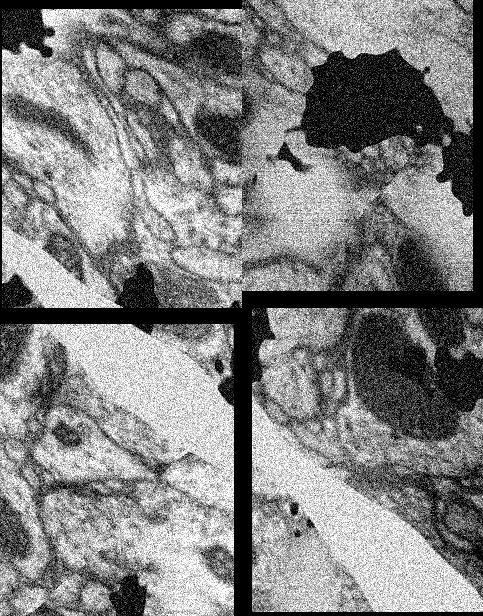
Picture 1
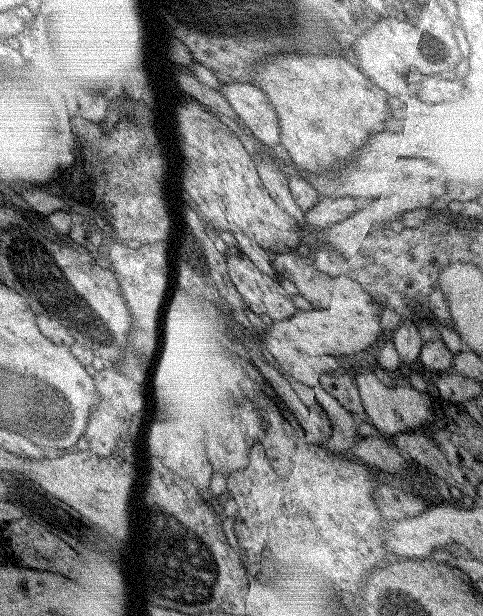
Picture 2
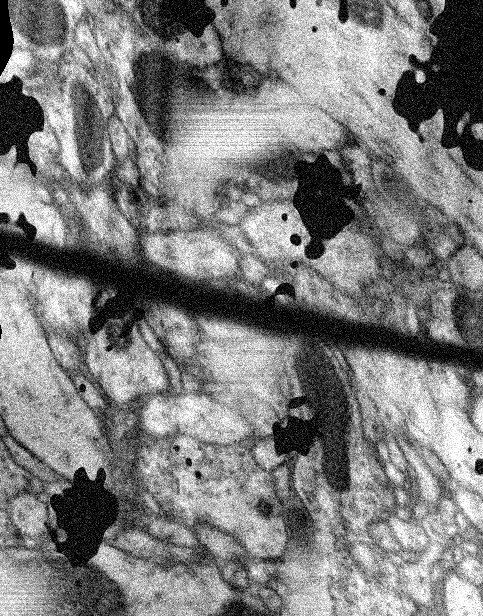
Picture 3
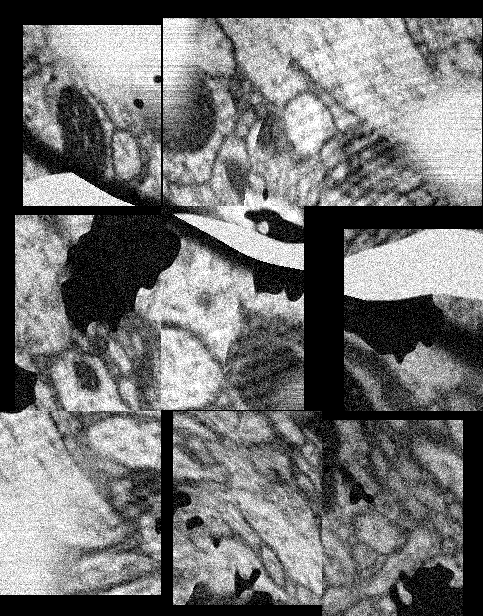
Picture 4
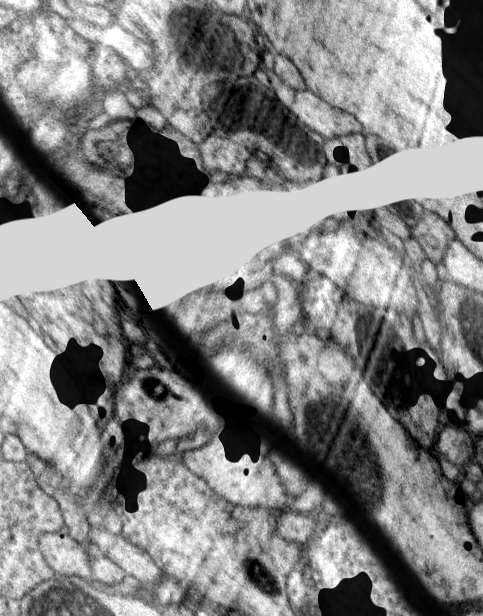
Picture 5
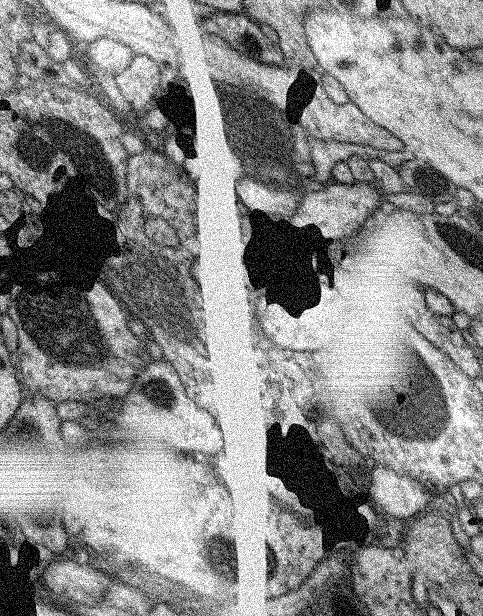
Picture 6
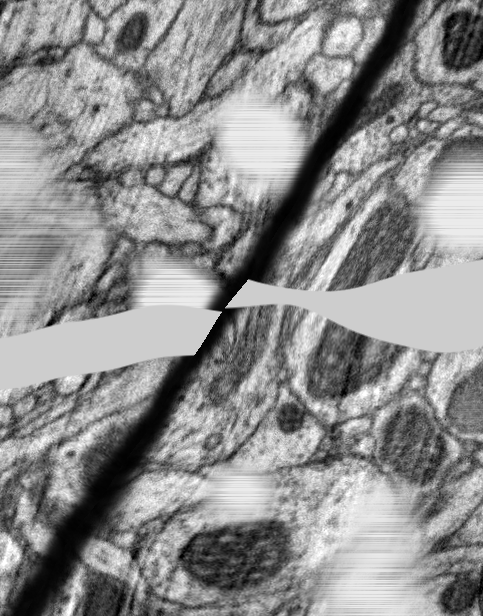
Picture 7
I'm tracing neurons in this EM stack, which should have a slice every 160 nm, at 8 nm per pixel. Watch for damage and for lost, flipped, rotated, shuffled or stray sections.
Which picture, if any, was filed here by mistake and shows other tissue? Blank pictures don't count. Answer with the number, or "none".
none

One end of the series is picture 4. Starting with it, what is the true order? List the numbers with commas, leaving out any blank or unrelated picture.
4, 3, 5, 1, 6, 7, 2

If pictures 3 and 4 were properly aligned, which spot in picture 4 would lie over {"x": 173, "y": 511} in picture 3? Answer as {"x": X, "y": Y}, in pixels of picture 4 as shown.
{"x": 193, "y": 545}

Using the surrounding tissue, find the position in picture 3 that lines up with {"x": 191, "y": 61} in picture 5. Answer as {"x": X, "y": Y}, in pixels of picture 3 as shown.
{"x": 169, "y": 120}

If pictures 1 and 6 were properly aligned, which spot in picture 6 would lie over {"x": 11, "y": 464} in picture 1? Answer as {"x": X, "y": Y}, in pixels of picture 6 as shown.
{"x": 47, "y": 422}

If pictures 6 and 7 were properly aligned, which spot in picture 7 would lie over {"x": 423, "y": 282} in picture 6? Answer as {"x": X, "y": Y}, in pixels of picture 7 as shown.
{"x": 76, "y": 302}

